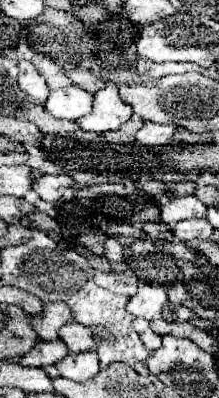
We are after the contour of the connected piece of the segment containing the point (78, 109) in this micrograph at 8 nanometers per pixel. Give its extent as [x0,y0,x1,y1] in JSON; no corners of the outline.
[44,86,92,120]

